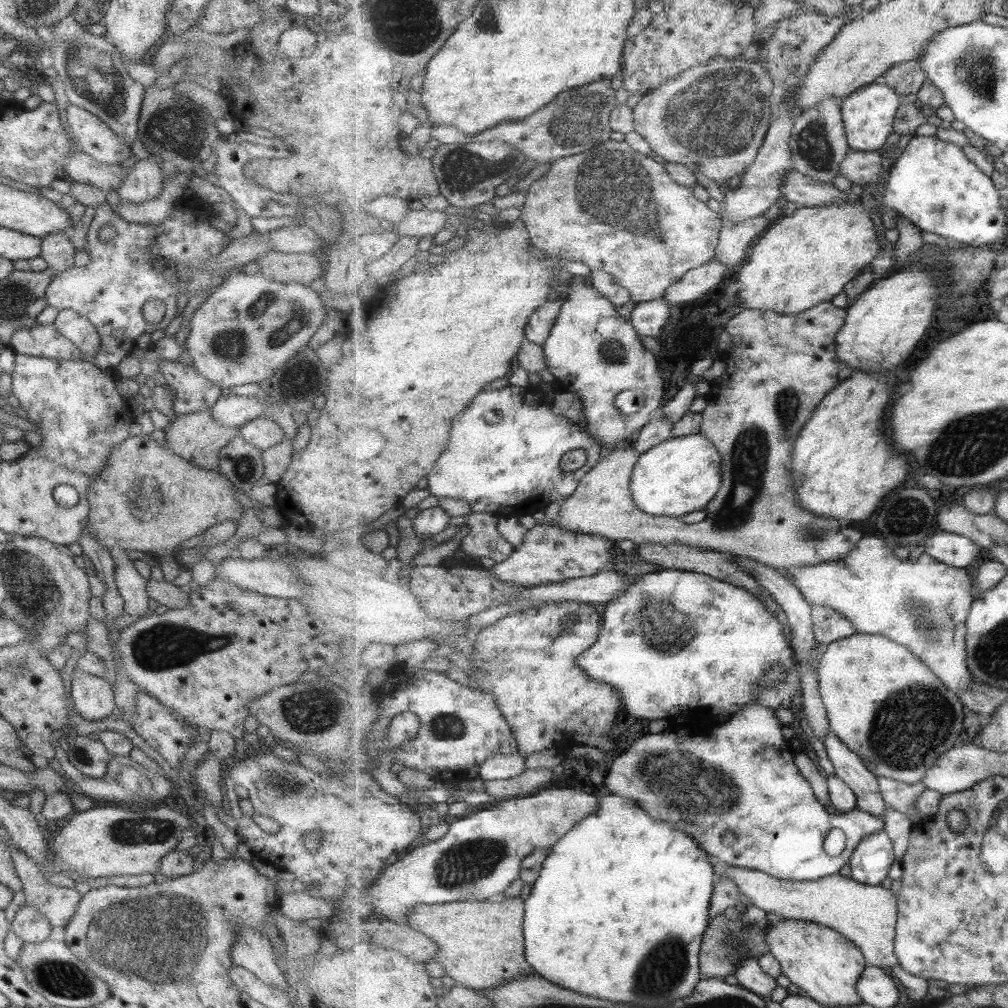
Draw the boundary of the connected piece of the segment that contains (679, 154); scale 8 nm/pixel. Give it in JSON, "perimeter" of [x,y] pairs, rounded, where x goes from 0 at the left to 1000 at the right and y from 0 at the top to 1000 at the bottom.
{"perimeter":[[[710,57],[702,64],[691,64],[688,67],[679,70],[676,74],[661,80],[654,88],[648,89],[639,95],[637,99],[630,105],[631,116],[631,130],[639,136],[653,153],[657,154],[659,158],[665,161],[679,162],[688,169],[688,171],[696,171],[702,177],[705,177],[717,187],[722,187],[726,177],[732,173],[738,173],[750,161],[753,156],[754,150],[761,140],[761,135],[767,119],[769,117],[769,106],[765,104],[764,97],[768,93],[769,78],[765,70],[761,66],[754,64],[750,60],[745,60],[738,57],[723,59],[722,57]]]}

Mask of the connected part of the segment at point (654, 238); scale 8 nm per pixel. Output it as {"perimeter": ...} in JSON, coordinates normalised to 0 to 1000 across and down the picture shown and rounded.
{"perimeter":[[[606,139],[605,141],[599,141],[593,144],[587,149],[579,149],[575,153],[550,160],[545,171],[529,182],[524,191],[523,199],[518,206],[519,213],[517,216],[520,216],[523,221],[524,229],[527,230],[527,240],[530,244],[541,249],[547,255],[552,255],[556,258],[579,260],[579,262],[583,262],[589,269],[599,268],[609,273],[609,276],[617,284],[620,284],[620,286],[623,286],[627,290],[631,300],[639,300],[639,298],[645,300],[645,298],[660,296],[666,284],[675,280],[683,270],[709,259],[719,224],[716,210],[709,210],[700,200],[696,200],[694,196],[690,196],[688,187],[686,188],[671,181],[671,178],[667,177],[667,173],[663,171],[661,164],[651,161],[651,159],[643,154],[632,151],[621,140]]]}

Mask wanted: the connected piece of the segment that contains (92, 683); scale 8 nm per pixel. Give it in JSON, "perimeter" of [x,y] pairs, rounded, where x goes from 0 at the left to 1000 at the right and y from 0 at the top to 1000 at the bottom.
{"perimeter":[[[73,663],[70,670],[70,692],[77,712],[100,715],[114,701],[112,680],[104,673]]]}

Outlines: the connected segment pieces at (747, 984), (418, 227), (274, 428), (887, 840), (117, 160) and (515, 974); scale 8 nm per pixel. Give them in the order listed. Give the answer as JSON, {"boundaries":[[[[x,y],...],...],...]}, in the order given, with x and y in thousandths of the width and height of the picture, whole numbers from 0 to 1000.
{"boundaries":[[[[752,948],[737,951],[732,958],[732,962],[730,962],[730,967],[734,969],[735,978],[760,991],[764,990],[772,980],[771,970],[758,962]]],[[[420,206],[417,208],[408,208],[405,216],[399,221],[388,225],[399,234],[407,235],[425,235],[433,233],[440,228],[440,224],[444,222],[444,212],[429,206]]],[[[260,413],[245,419],[237,426],[238,433],[248,440],[264,446],[282,437],[282,427],[268,414]]],[[[879,822],[861,829],[846,847],[844,869],[859,878],[871,879],[883,869],[889,855],[887,835]]],[[[68,103],[65,119],[77,139],[78,149],[97,161],[120,164],[123,159],[131,157],[131,146],[121,142],[119,135],[91,111]]],[[[495,890],[486,894],[475,894],[472,891],[456,893],[444,897],[415,898],[404,912],[405,917],[413,923],[424,927],[437,938],[433,953],[440,958],[443,966],[452,974],[467,981],[485,982],[500,978],[520,966],[533,966],[530,957],[523,949],[523,928],[521,913],[523,910],[523,894],[517,890]]]]}

